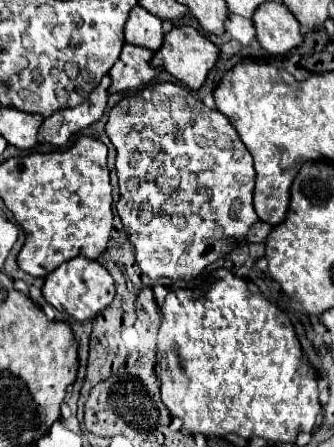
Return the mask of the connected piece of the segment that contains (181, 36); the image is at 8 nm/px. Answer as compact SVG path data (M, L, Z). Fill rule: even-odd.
M173 27L165 35L159 55L165 71L189 89L199 89L219 57L219 47L193 27Z

